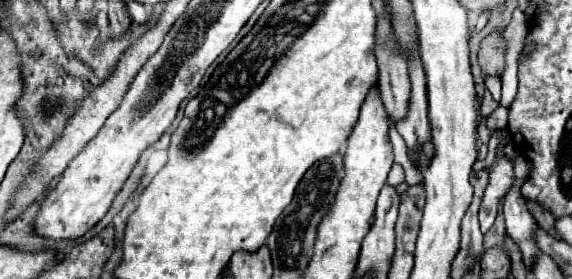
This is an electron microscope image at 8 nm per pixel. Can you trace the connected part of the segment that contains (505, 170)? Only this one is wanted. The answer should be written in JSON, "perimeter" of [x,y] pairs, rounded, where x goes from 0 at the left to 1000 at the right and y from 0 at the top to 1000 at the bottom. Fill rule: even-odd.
{"perimeter":[[[885,495],[874,530],[871,530],[871,566],[857,602],[857,674],[850,674],[846,688],[846,717],[839,738],[839,817],[843,839],[850,839],[857,824],[857,810],[867,789],[867,746],[871,724],[892,688],[892,674],[899,667],[899,609],[895,609],[895,581],[888,566],[881,566],[878,530],[881,516],[892,509],[892,495]]]}

